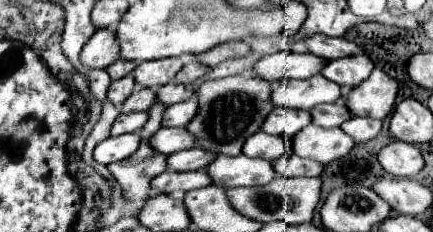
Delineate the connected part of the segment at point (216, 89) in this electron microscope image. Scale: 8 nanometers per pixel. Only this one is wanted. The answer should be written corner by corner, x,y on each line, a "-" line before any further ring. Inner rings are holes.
225,77
215,81
205,81
199,87
199,111
187,129
197,137
199,147
223,155
239,155
247,137
257,133
267,117
275,109
271,101
271,83
259,77

